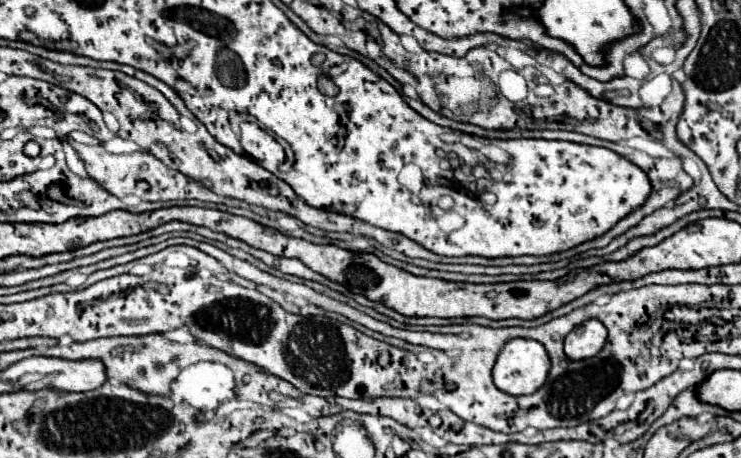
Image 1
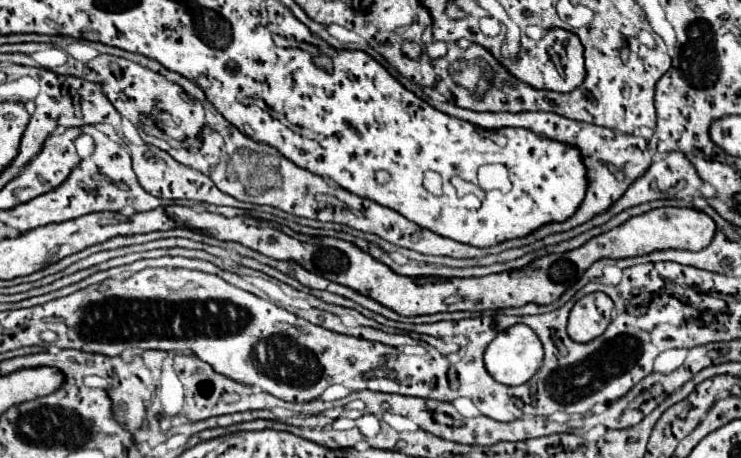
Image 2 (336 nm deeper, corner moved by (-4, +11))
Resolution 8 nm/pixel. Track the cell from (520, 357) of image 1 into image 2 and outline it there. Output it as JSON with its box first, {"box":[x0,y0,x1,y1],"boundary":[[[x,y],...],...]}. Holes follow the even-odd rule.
{"box":[485,324,543,386],"boundary":[[[515,324],[495,336],[495,340],[485,350],[485,368],[501,384],[519,386],[535,376],[543,362],[543,346],[539,336],[525,324]]]}

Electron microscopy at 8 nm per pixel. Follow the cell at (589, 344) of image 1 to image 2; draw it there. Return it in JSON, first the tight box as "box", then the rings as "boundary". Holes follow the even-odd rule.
{"box":[567,292,613,342],"boundary":[[[593,292],[583,296],[569,314],[567,334],[575,342],[591,342],[601,336],[611,322],[613,300],[603,292]]]}

